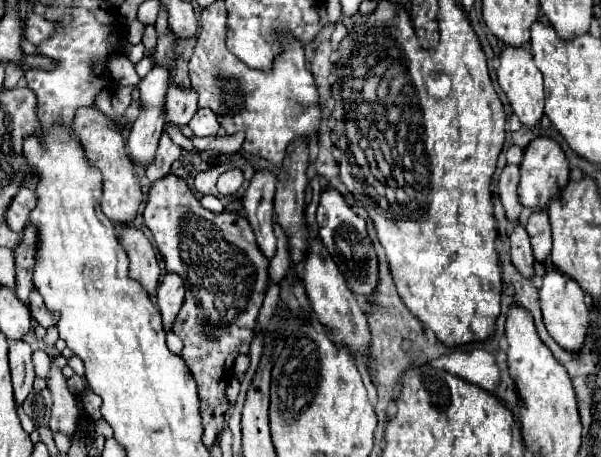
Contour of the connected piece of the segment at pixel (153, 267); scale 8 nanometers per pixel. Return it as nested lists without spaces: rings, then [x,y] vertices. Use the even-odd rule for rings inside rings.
[[[133,225],[119,227],[119,243],[129,257],[129,277],[139,281],[147,293],[155,293],[159,283],[159,265],[149,239]]]

